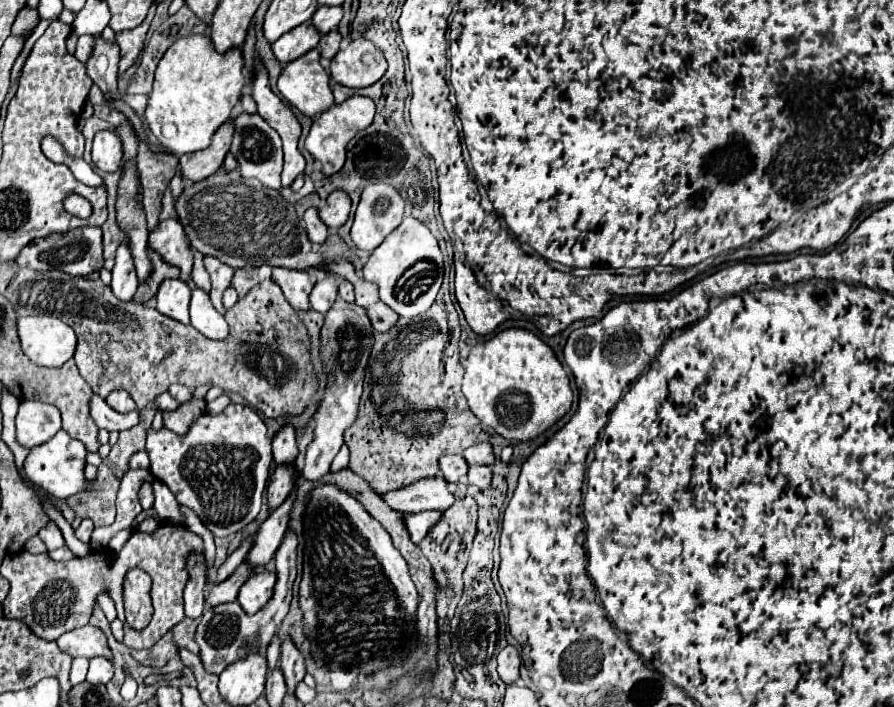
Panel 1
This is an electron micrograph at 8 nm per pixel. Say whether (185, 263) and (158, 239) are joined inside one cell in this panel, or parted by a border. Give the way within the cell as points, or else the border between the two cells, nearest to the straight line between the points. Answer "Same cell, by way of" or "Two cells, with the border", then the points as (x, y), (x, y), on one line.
Same cell, by way of (182, 250), (173, 235)

